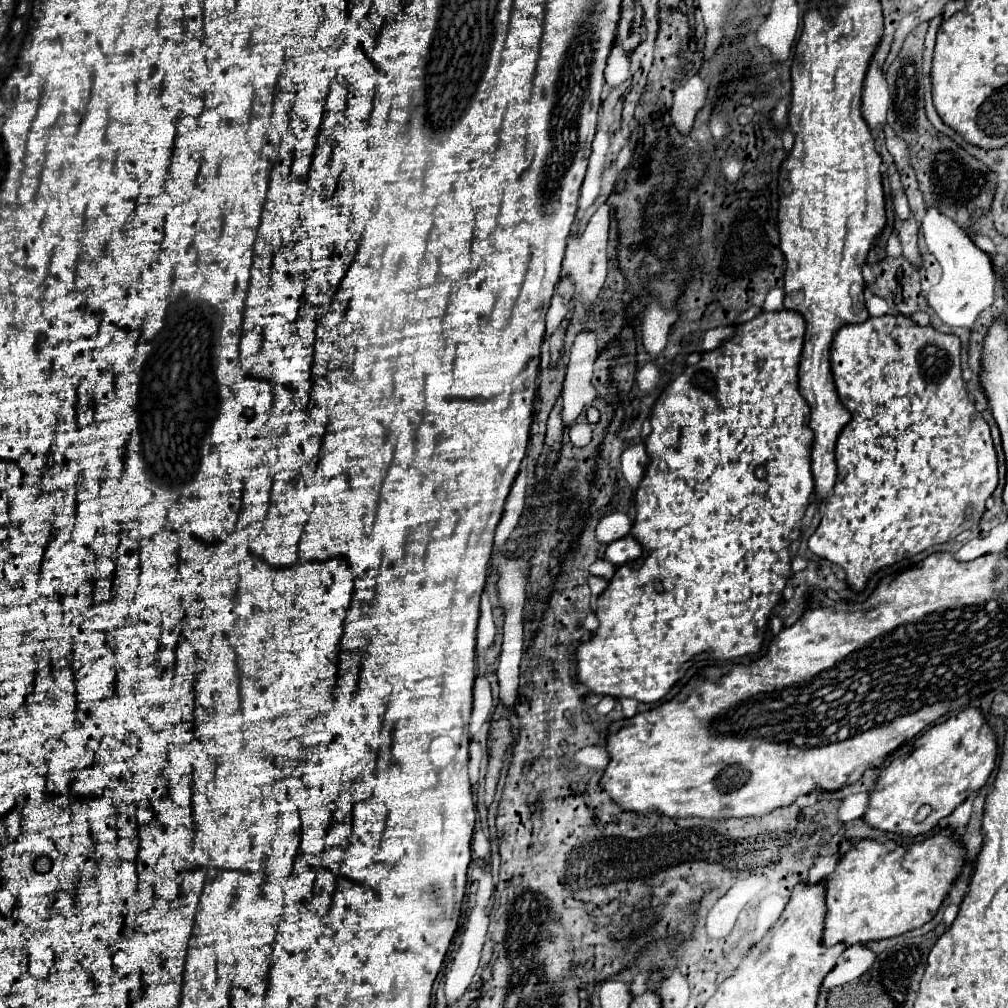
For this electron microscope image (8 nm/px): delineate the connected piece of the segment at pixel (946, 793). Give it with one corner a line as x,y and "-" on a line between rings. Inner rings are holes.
967,707
919,735
915,749
907,757
891,761
891,765
879,775
863,817
871,827
905,837
931,831
943,817
949,817
957,805
987,783
995,767
995,757
995,729
989,725
981,709
-
921,805
931,805
933,811
923,821
915,821

